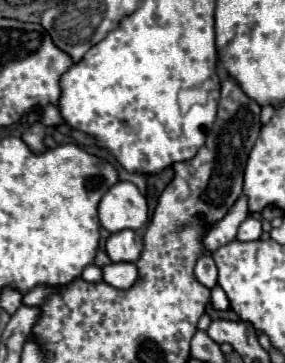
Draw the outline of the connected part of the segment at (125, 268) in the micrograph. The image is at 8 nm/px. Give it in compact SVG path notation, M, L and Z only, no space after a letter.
M130 262L108 264L102 268L102 272L104 282L114 288L132 288L132 284L136 284L136 264Z

